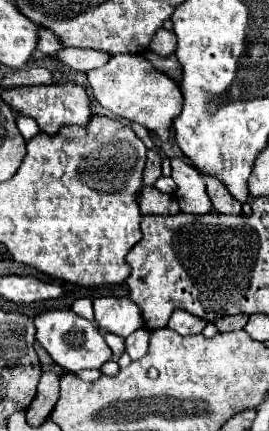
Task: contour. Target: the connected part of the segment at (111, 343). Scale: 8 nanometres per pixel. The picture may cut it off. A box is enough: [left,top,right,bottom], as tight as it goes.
[104,333,126,359]

